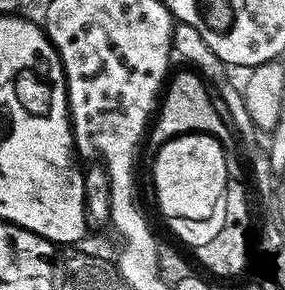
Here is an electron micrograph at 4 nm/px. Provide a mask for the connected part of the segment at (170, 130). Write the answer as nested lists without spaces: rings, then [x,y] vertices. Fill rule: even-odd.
[[[195,70],[180,71],[167,80],[162,91],[162,98],[158,103],[158,110],[154,115],[154,122],[146,135],[147,146],[143,148],[142,155],[145,160],[151,161],[156,157],[156,148],[166,145],[166,141],[176,139],[180,135],[213,135],[214,138],[225,145],[231,144],[234,131],[226,122],[221,108],[212,104],[212,95],[208,92],[205,76]]]

